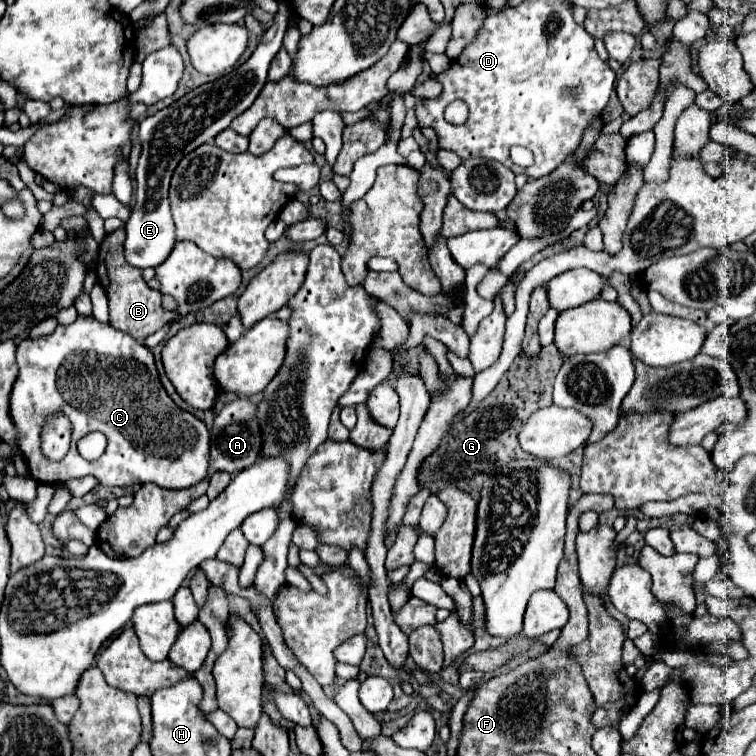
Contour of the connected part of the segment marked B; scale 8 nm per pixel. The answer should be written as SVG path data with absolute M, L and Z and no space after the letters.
M120 227L104 237L104 241L100 243L96 275L98 275L98 283L104 287L104 291L108 295L110 325L118 331L132 335L134 339L144 341L148 335L152 335L154 331L164 327L168 321L172 321L174 315L170 311L162 309L160 291L152 291L146 285L146 281L142 279L142 271L124 261L122 245L124 245L124 227Z

